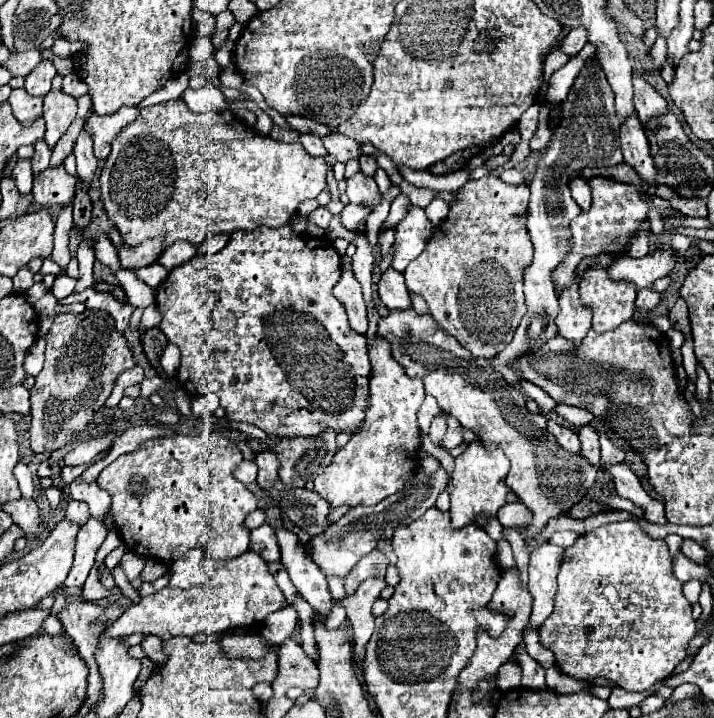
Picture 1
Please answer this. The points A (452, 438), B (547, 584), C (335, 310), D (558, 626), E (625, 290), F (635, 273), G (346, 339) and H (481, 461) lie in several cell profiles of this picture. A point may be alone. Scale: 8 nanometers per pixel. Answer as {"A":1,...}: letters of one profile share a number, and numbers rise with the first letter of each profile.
{"A":1,"B":2,"C":3,"D":4,"E":5,"F":6,"G":3,"H":7}

